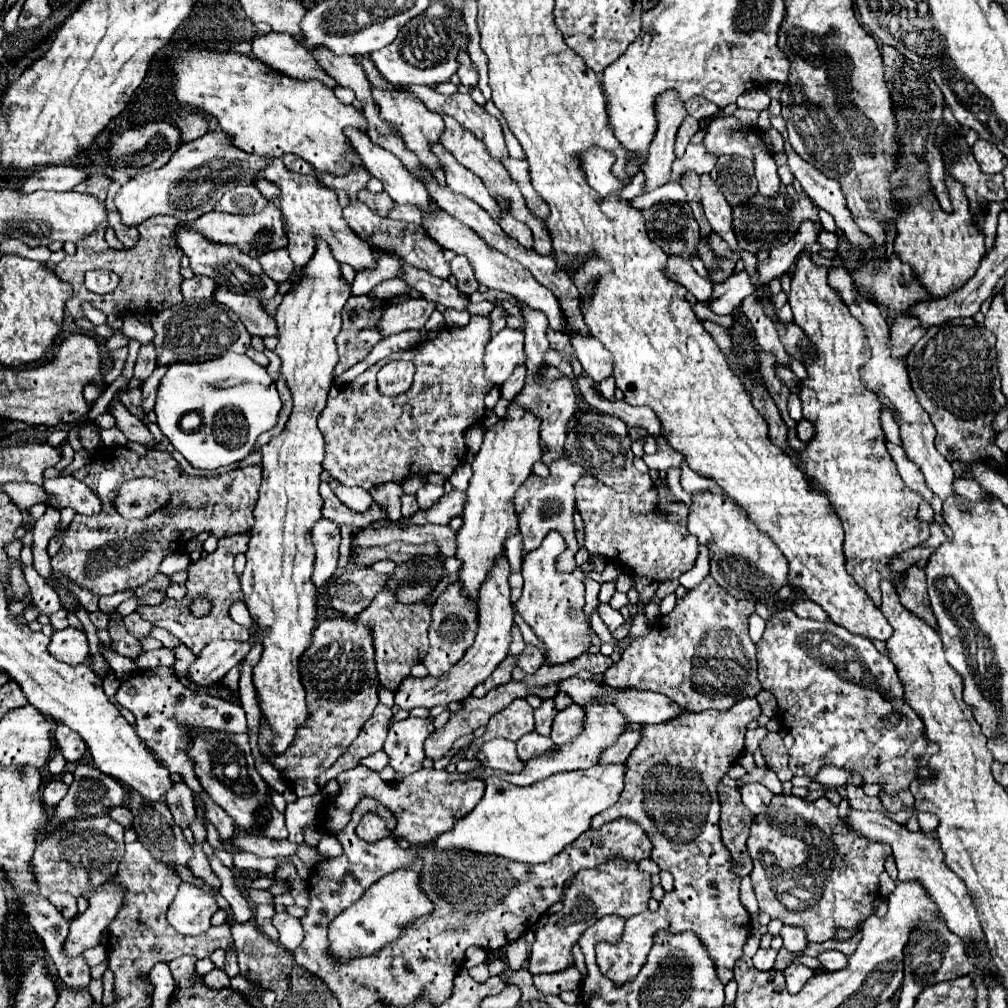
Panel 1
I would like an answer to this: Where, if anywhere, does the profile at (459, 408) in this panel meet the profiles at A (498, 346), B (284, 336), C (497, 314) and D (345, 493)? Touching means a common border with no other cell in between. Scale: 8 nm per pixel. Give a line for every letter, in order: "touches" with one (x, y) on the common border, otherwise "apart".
A: touches (484, 364)
B: touches (321, 433)
C: touches (490, 326)
D: touches (355, 486)

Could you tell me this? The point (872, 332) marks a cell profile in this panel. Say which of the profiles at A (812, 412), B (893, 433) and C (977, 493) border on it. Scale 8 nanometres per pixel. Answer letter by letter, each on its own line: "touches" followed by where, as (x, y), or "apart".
A: touches (863, 333)
B: touches (899, 429)
C: touches (954, 487)

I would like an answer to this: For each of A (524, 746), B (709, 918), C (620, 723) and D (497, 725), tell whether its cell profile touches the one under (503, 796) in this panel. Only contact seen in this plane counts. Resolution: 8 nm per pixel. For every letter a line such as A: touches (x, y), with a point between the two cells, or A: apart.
A: apart
B: touches (618, 797)
C: touches (540, 779)
D: apart

